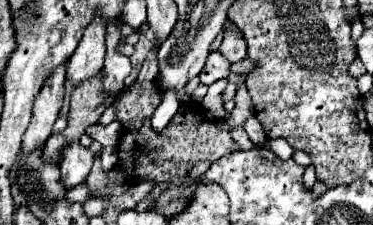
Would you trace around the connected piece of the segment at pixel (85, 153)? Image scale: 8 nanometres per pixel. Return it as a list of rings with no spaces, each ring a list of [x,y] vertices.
[[[80,142],[70,144],[70,148],[62,152],[62,164],[60,164],[64,186],[74,188],[86,182],[92,162],[94,162],[94,154],[90,152],[90,148],[84,148]]]

